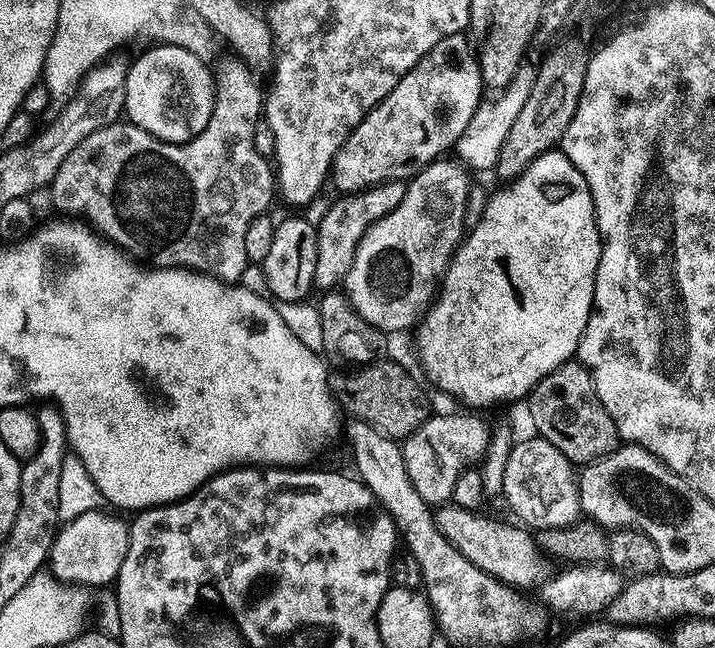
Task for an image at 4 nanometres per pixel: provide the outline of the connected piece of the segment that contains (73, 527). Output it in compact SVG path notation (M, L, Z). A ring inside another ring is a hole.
M104 511L78 514L78 518L67 521L57 531L52 539L50 557L50 572L57 580L68 586L83 586L88 590L100 588L103 584L115 585L122 562L126 558L129 525L123 524L118 517L111 516L116 515L111 511Z

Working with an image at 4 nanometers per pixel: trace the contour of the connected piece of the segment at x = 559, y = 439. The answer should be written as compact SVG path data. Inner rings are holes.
M579 362L563 364L546 374L546 378L542 378L528 393L527 404L532 424L536 427L535 435L550 442L550 446L558 449L573 465L583 466L602 460L615 452L621 443L610 414L606 414L606 406L602 406L598 398L592 375Z

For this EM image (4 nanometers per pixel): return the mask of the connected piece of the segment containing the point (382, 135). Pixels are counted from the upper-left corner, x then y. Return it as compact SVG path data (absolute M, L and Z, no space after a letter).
M465 35L451 36L450 38L442 38L442 42L438 42L436 47L437 57L442 58L442 66L444 70L434 70L428 63L427 59L419 60L419 62L405 74L398 82L398 86L394 86L394 90L390 90L390 94L378 103L368 112L366 118L362 120L360 125L356 127L353 132L346 138L346 142L336 152L336 157L332 160L332 167L330 169L330 184L337 188L337 193L351 194L353 192L365 192L368 188L374 187L375 184L385 184L388 180L402 180L409 181L412 177L418 175L426 166L430 166L438 159L445 155L447 148L455 149L459 140L463 136L463 132L467 130L467 126L471 122L471 116L475 114L482 103L482 96L484 92L483 80L480 77L480 62L475 51L472 52L467 48L468 42Z

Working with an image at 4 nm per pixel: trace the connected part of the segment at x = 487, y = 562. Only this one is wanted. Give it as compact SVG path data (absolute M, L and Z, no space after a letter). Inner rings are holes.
M440 506L435 509L434 519L438 530L467 560L474 562L474 566L517 590L532 587L535 589L541 583L542 552L537 541L536 544L532 541L533 533L527 527L517 526L515 523L512 525L492 522L468 508L448 507L452 506Z

